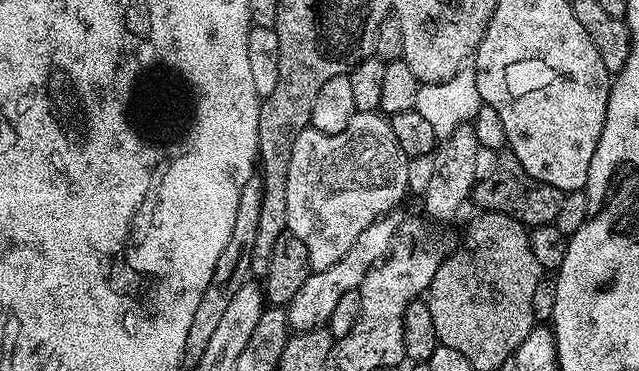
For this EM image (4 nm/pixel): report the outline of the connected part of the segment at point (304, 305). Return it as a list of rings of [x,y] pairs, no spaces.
[[[397,214],[381,216],[375,222],[371,222],[371,226],[367,226],[367,230],[359,234],[359,238],[355,238],[355,246],[351,246],[351,250],[347,250],[347,254],[343,254],[343,258],[339,258],[335,266],[322,272],[310,271],[307,282],[299,286],[295,298],[291,298],[287,306],[290,329],[293,332],[306,332],[312,328],[328,325],[339,298],[343,298],[343,294],[348,292],[358,291],[366,274],[388,256],[398,239],[397,227],[400,224],[401,220]]]

